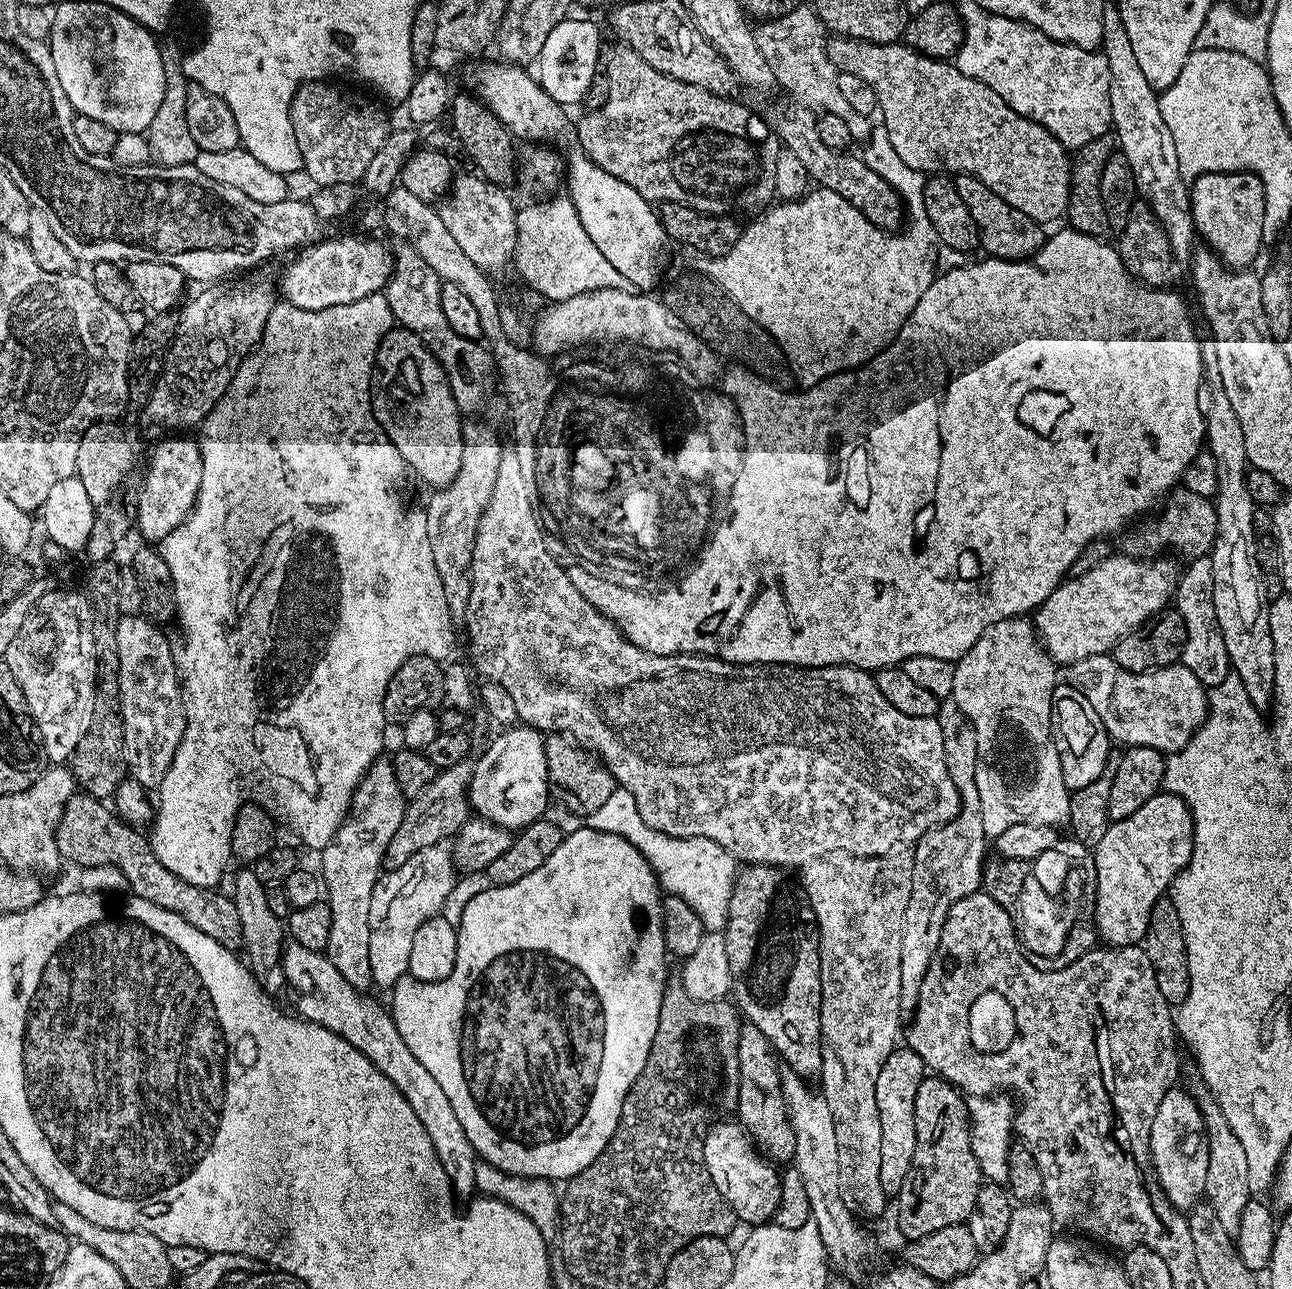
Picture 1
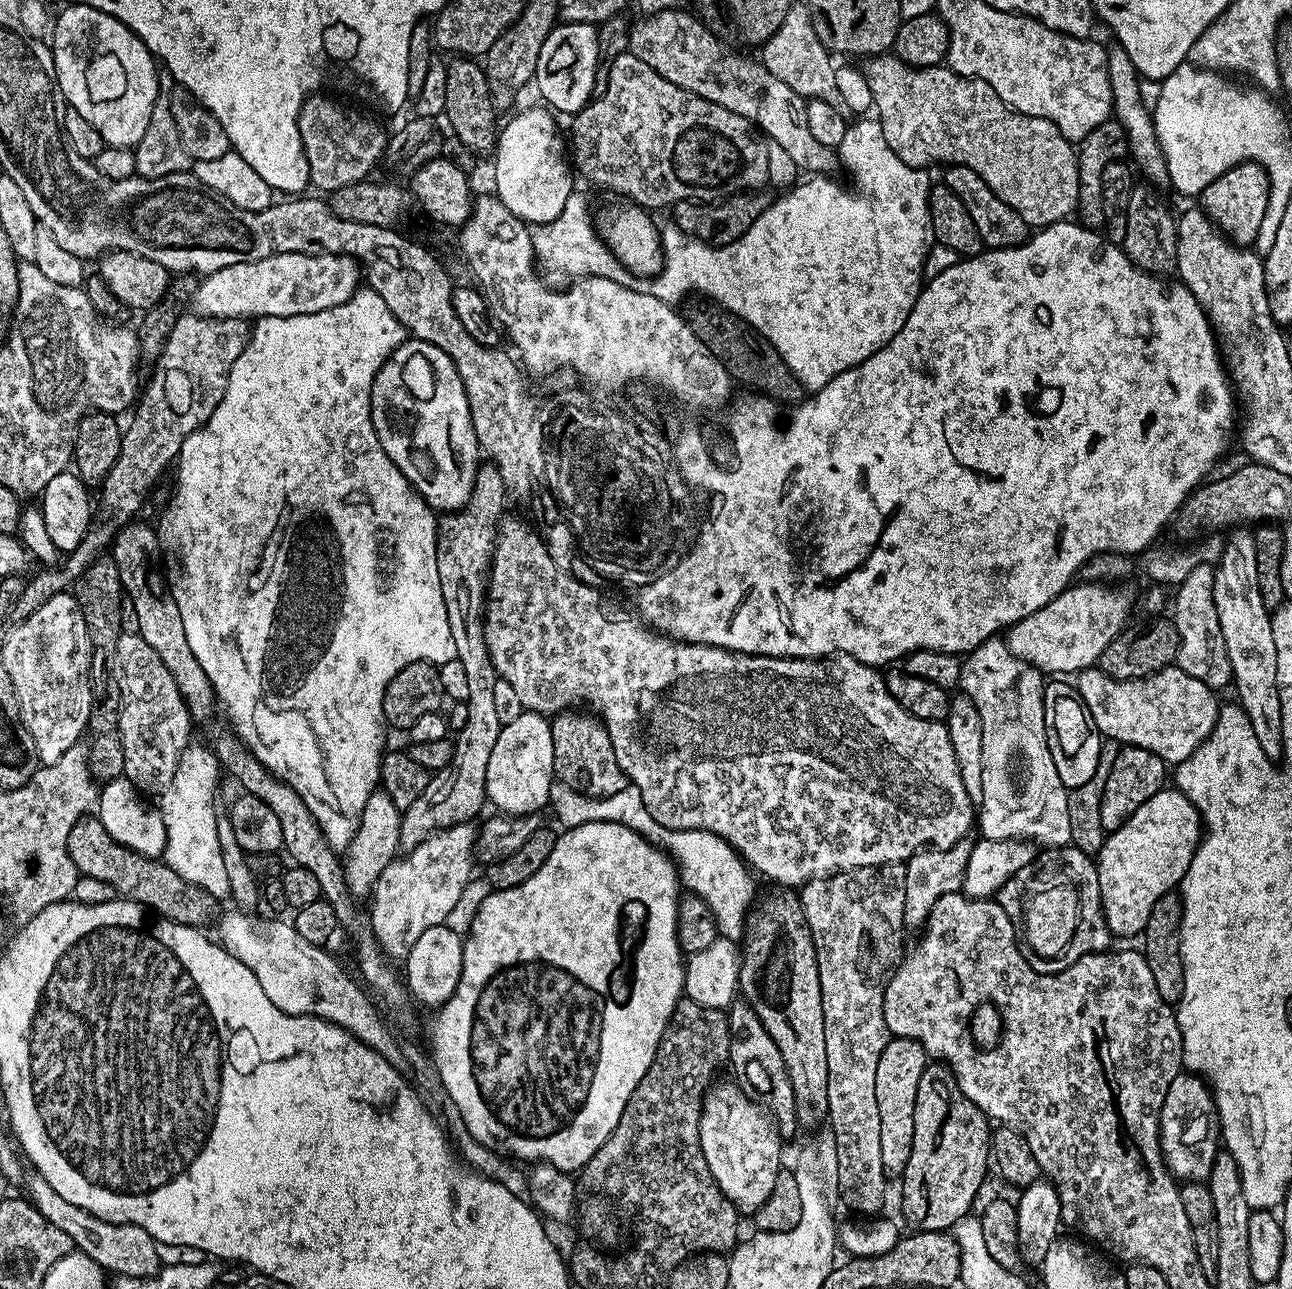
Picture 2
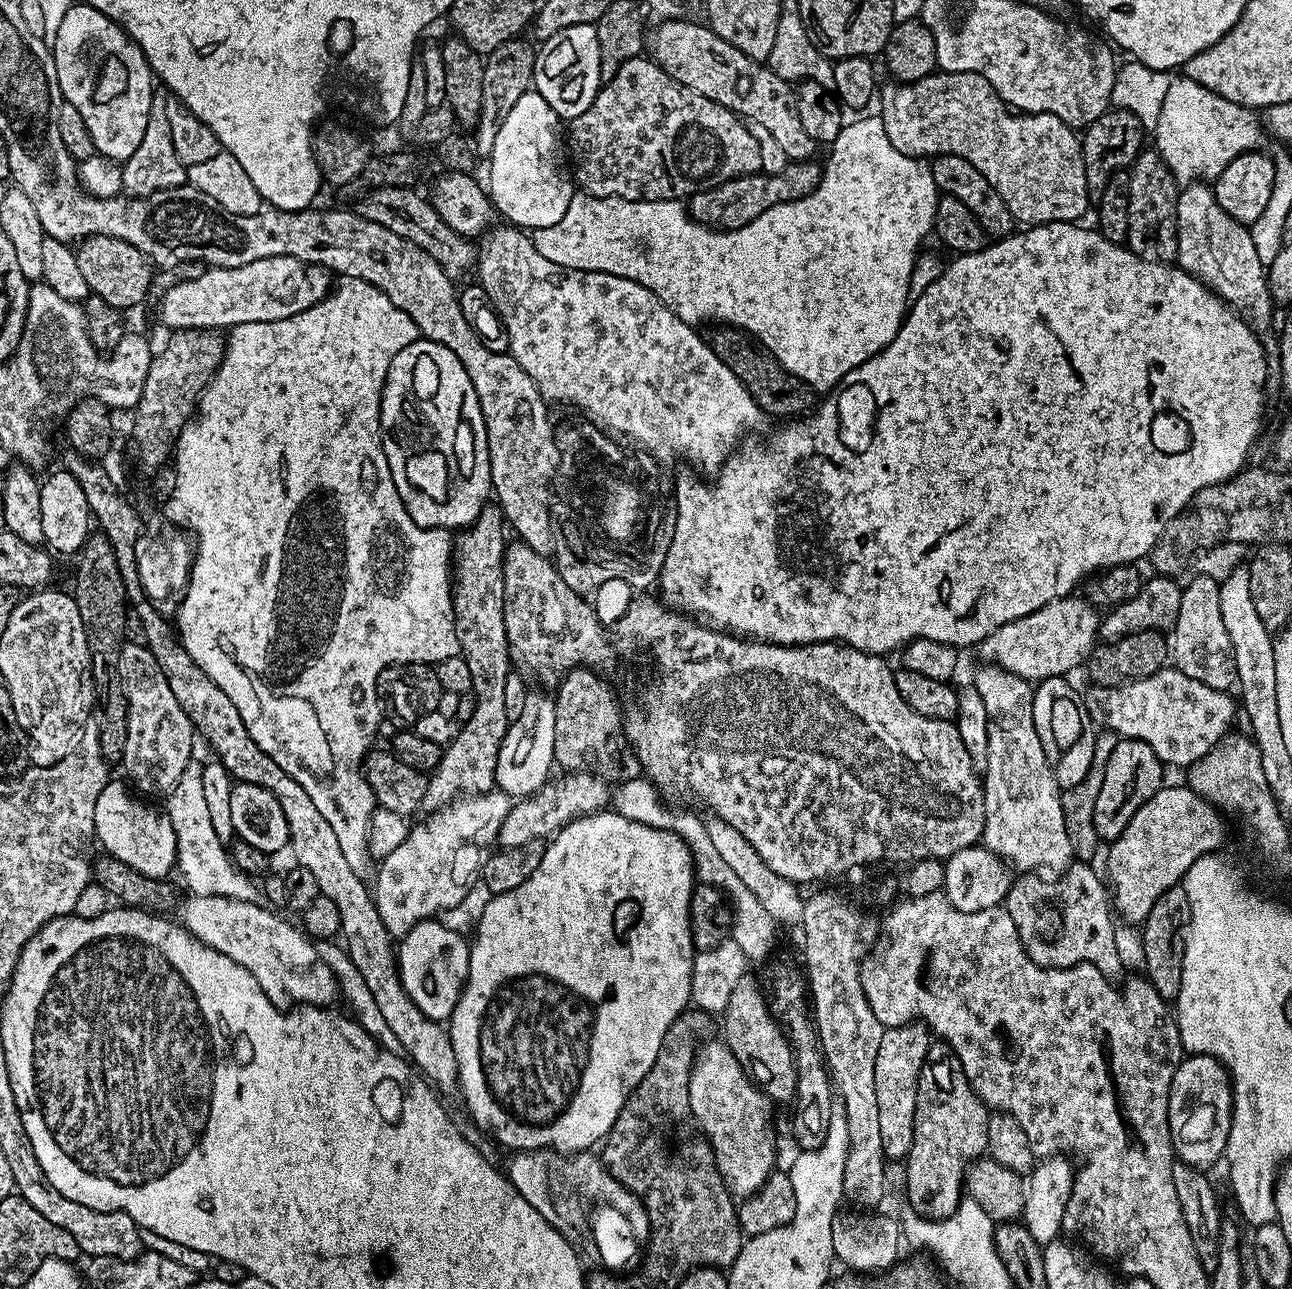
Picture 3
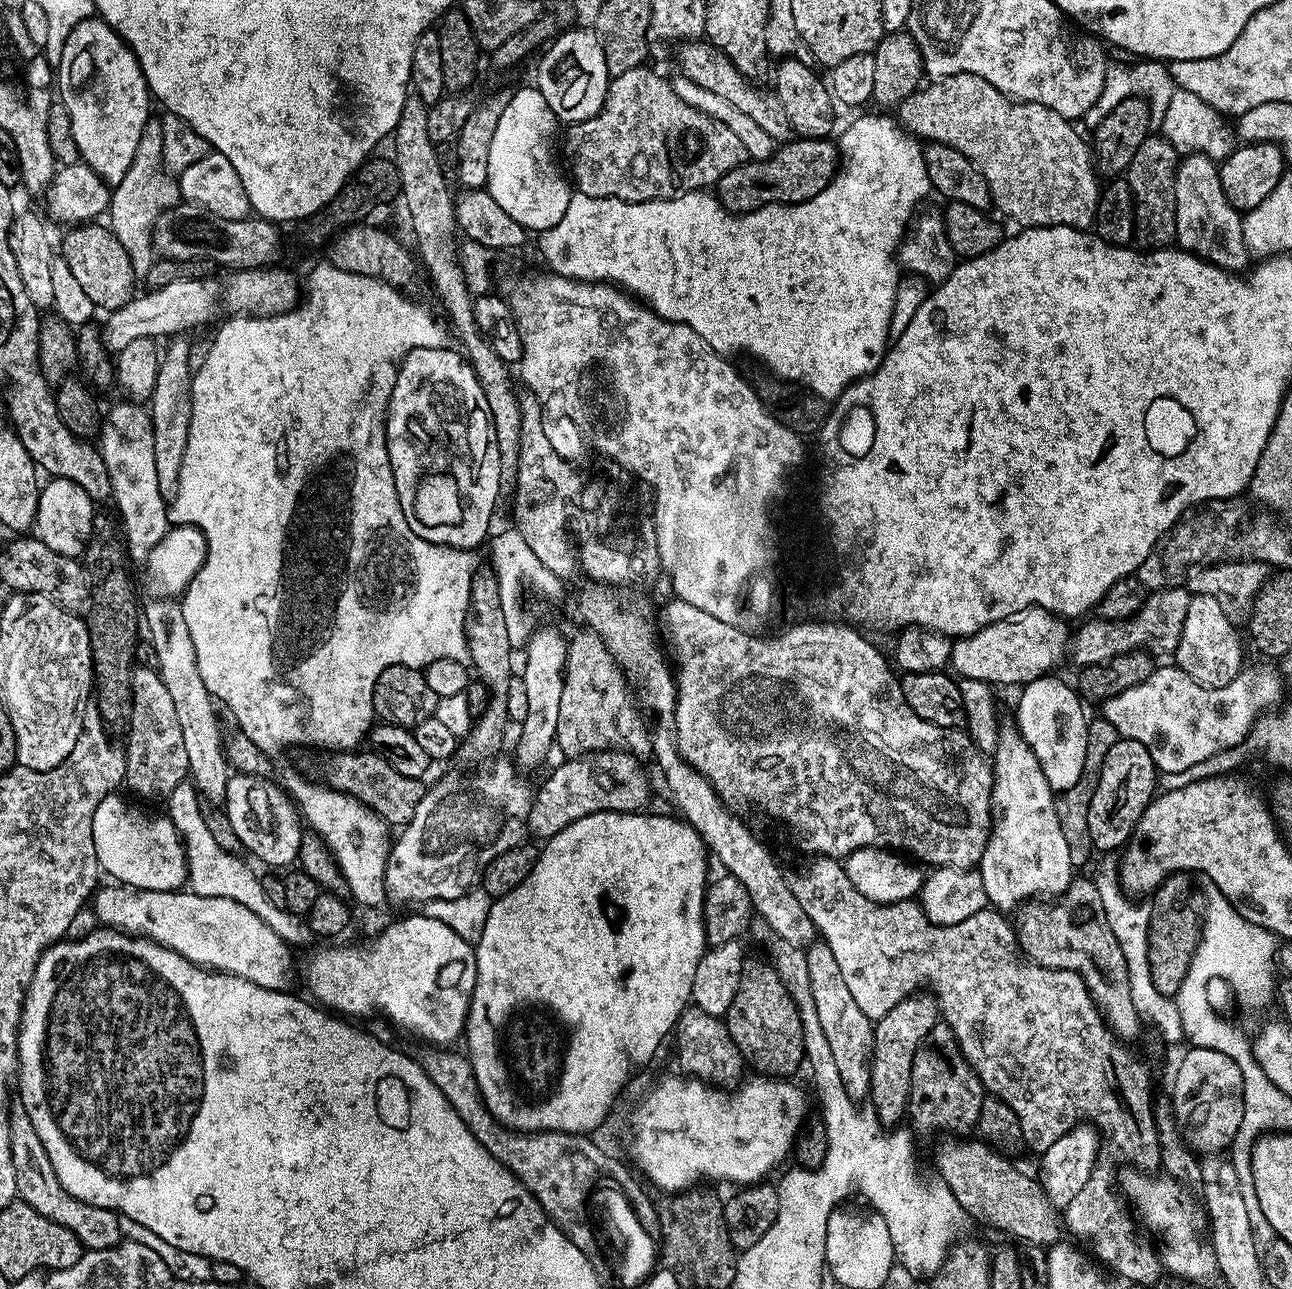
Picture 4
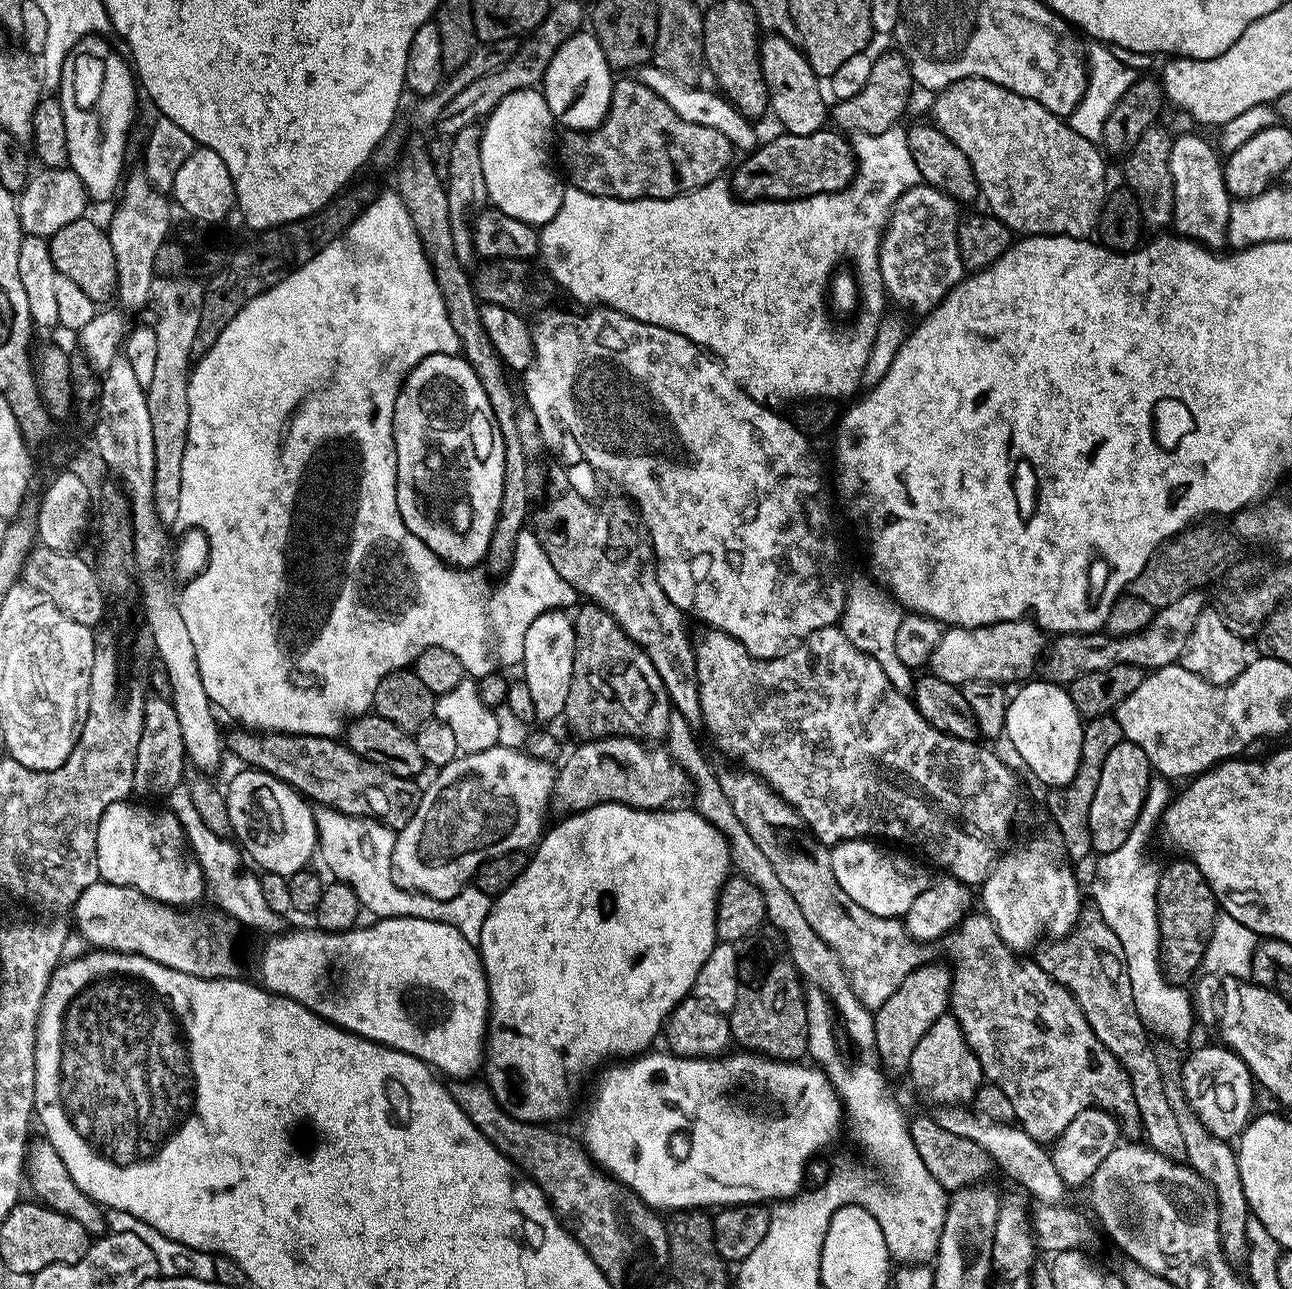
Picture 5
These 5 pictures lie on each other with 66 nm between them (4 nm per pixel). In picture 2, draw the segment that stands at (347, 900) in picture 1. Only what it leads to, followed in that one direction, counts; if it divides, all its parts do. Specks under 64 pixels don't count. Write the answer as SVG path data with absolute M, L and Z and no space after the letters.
M377 790L370 794L366 802L366 810L360 815L360 825L349 842L342 856L344 877L353 897L367 897L375 888L382 870L390 866L390 862L397 859L401 851L400 846L400 818L402 809L390 798L390 794Z

